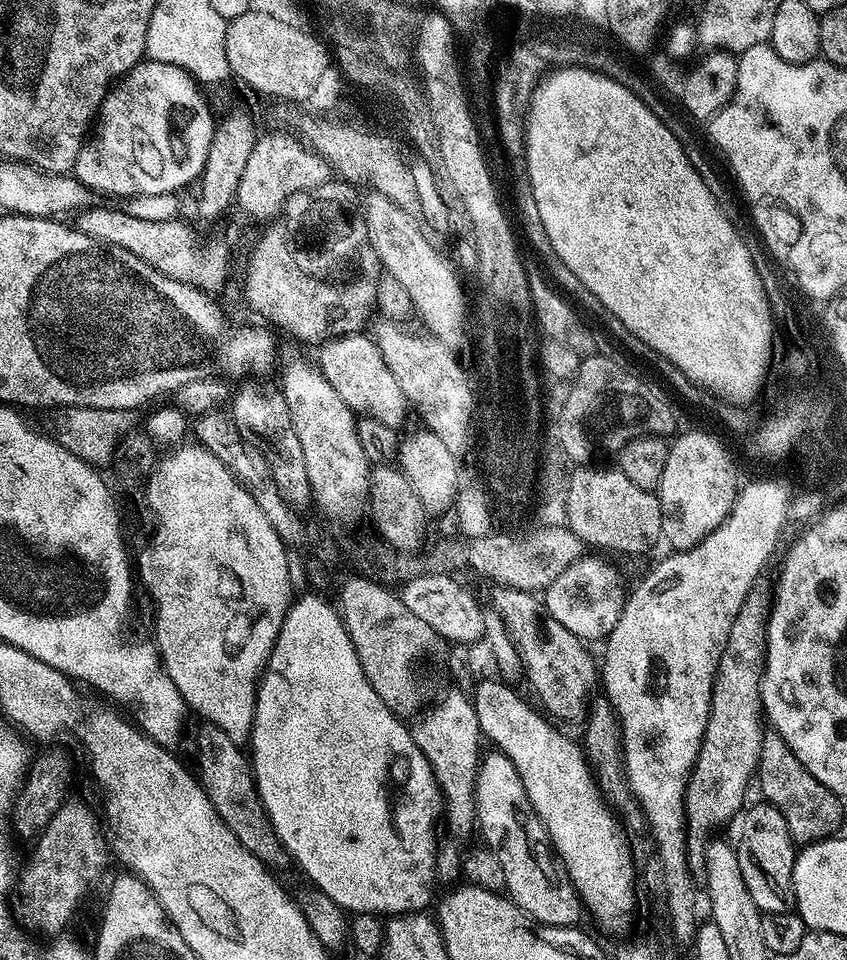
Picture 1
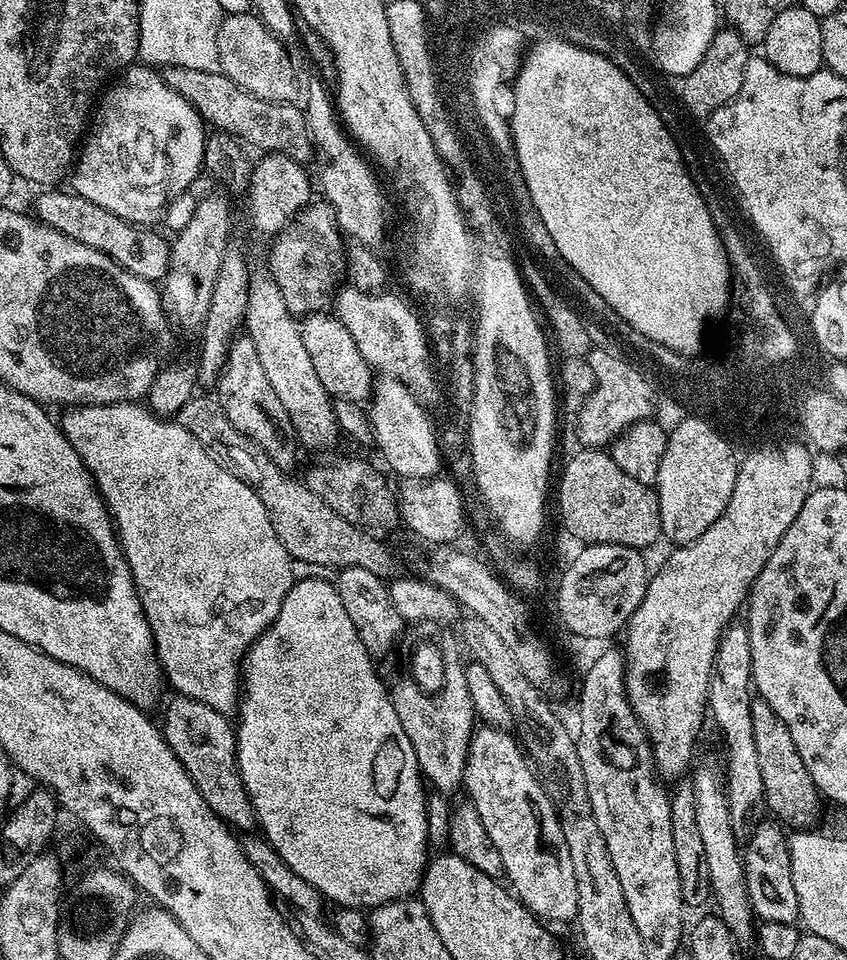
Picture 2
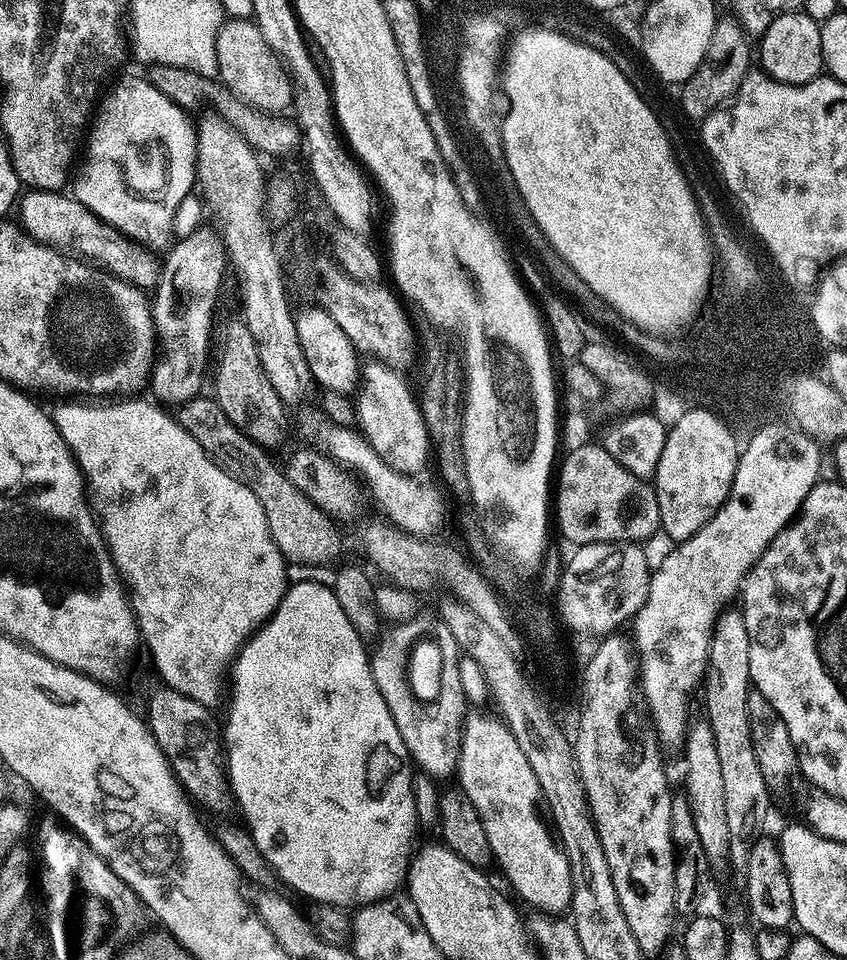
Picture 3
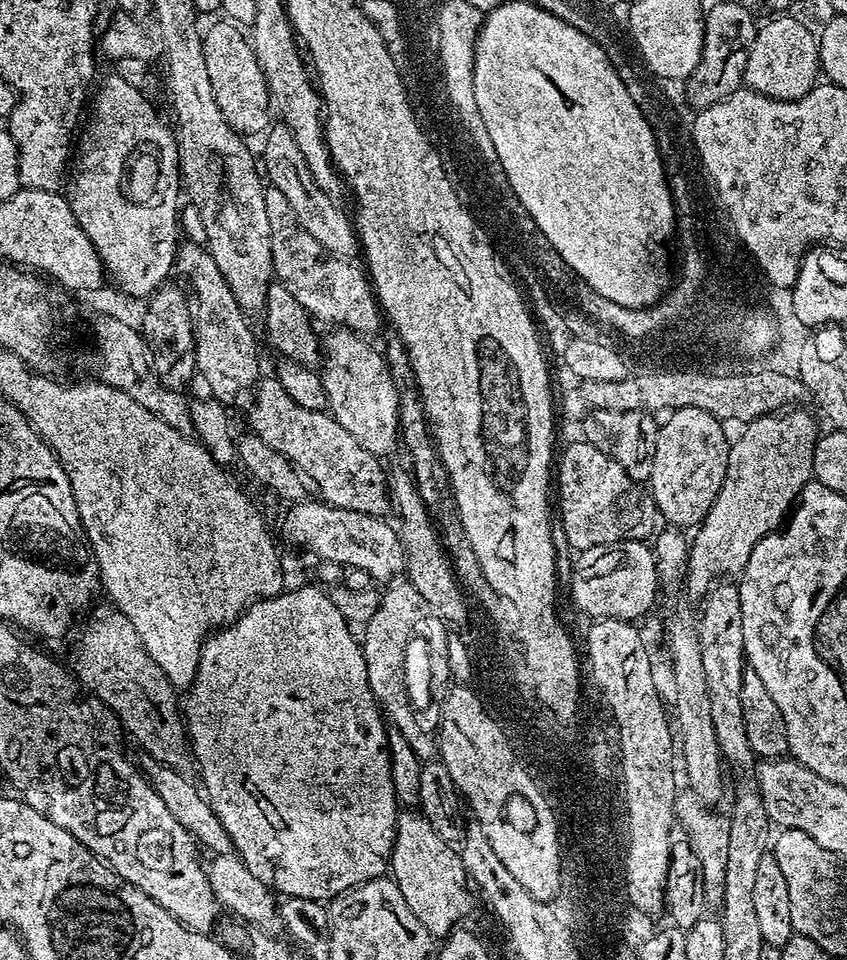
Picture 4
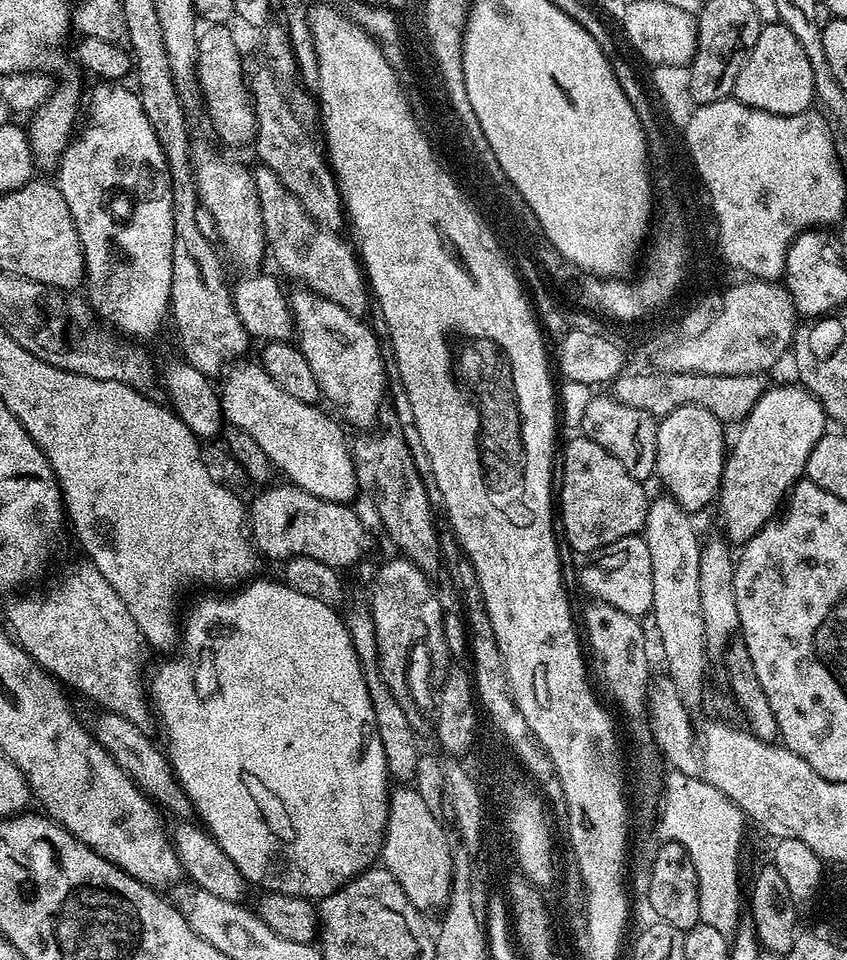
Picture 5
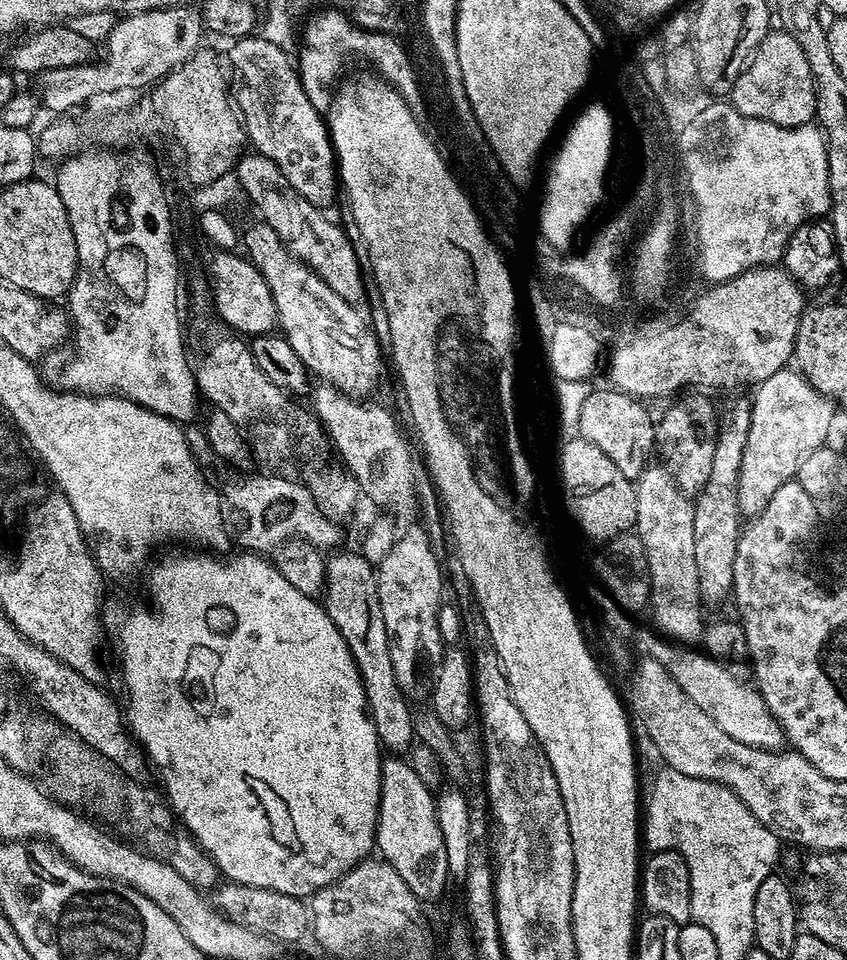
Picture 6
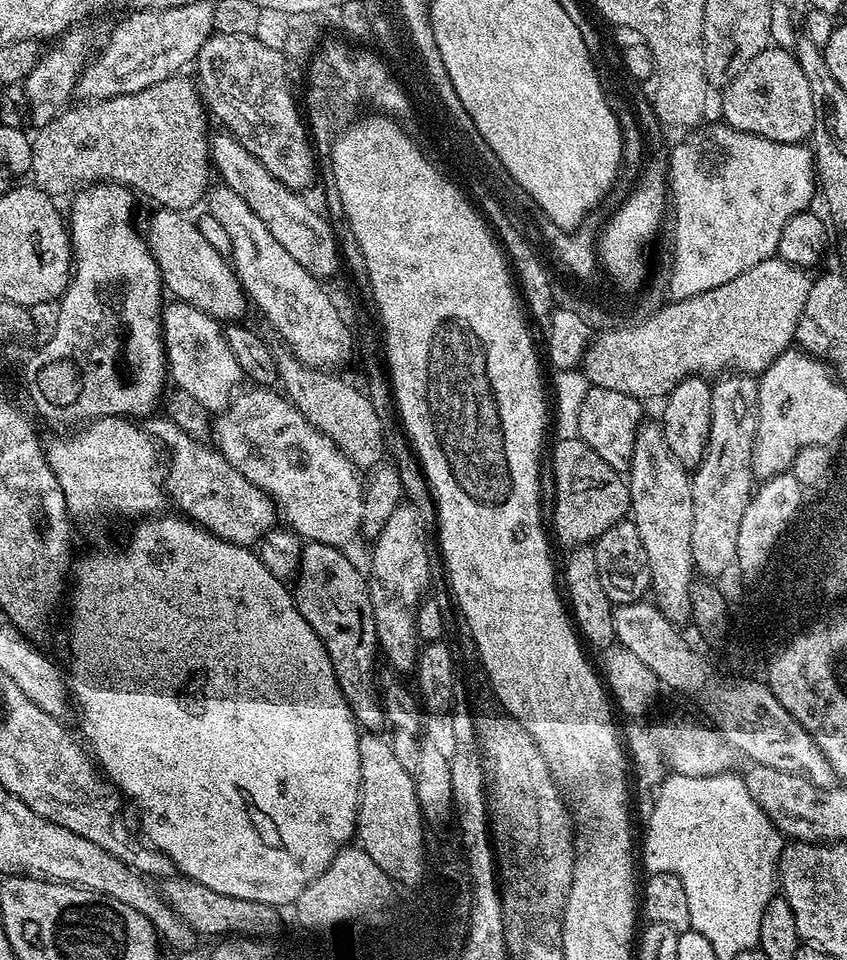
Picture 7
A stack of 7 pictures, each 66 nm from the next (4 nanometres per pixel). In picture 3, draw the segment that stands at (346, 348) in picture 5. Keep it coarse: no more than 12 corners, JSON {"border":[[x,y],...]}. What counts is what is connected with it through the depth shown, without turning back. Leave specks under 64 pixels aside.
{"border":[[375,358],[359,369],[358,431],[405,473],[430,443],[413,389]]}

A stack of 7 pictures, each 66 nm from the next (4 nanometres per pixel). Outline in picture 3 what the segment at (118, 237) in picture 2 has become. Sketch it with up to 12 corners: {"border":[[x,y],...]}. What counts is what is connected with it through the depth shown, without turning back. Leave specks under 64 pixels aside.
{"border":[[25,191],[23,231],[141,290],[157,265],[63,191]]}

